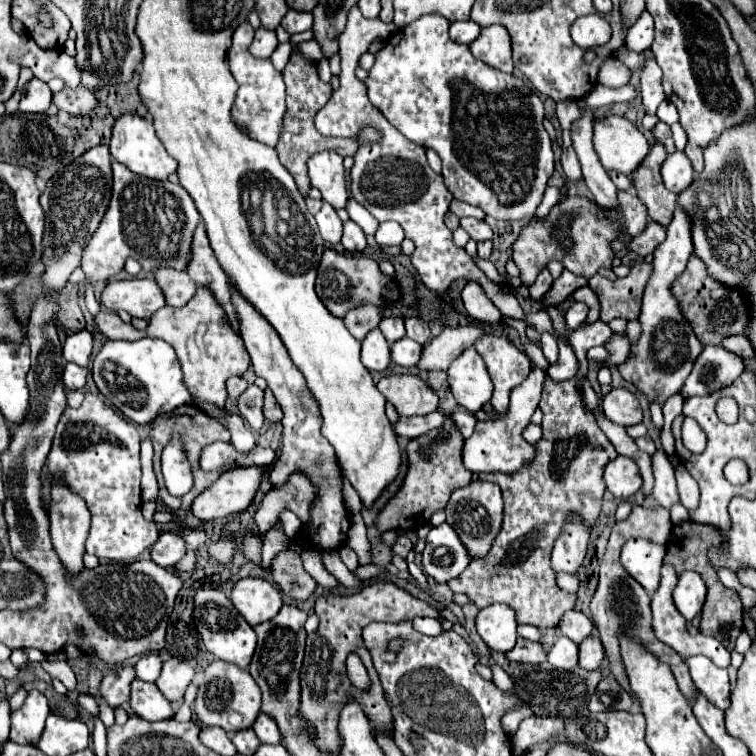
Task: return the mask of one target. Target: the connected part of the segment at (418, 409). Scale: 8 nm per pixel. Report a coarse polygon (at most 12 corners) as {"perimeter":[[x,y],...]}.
{"perimeter":[[388,375],[378,391],[398,415],[426,415],[440,397],[418,375]]}

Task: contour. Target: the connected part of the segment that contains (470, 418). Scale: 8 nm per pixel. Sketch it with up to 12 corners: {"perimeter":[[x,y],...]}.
{"perimeter":[[456,411],[456,425],[464,439],[474,433],[478,423],[470,411]]}

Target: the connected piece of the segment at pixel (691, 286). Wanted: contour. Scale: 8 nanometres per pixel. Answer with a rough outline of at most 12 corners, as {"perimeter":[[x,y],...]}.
{"perimeter":[[698,257],[674,281],[702,345],[720,345],[748,327],[736,289],[718,285]]}

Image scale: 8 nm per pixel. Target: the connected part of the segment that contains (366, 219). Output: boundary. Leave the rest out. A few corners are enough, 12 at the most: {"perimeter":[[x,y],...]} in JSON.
{"perimeter":[[352,197],[346,211],[368,237],[378,229],[378,221]]}

